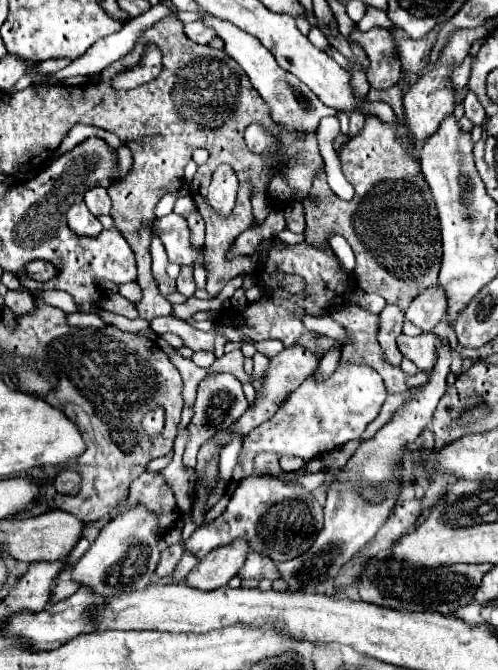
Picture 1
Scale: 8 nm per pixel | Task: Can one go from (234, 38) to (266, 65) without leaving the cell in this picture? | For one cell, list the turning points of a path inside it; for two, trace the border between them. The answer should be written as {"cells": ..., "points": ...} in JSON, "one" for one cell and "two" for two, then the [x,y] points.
{"cells":"one","points":[[250,52]]}

